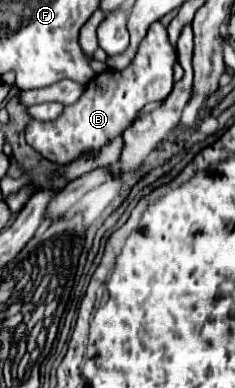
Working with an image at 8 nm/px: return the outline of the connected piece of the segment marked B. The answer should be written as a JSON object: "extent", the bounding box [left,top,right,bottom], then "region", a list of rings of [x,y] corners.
{"extent":[27,21,175,163],"region":[[[157,21],[149,27],[145,39],[141,41],[135,59],[123,71],[105,69],[91,83],[87,83],[83,97],[65,107],[65,111],[55,121],[31,121],[27,125],[27,143],[37,149],[45,159],[57,163],[75,161],[81,153],[97,151],[113,137],[121,135],[131,123],[135,113],[151,101],[163,101],[173,89],[173,63],[175,51],[167,39],[167,29]]]}

